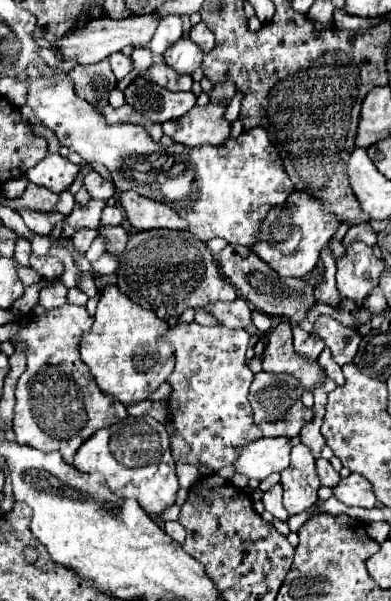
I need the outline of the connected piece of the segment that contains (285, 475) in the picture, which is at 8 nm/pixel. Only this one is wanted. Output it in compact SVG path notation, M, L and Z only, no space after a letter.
M295 445L291 451L291 465L281 473L281 485L285 489L283 505L289 515L307 511L317 503L317 491L321 487L317 479L315 457L305 445Z

